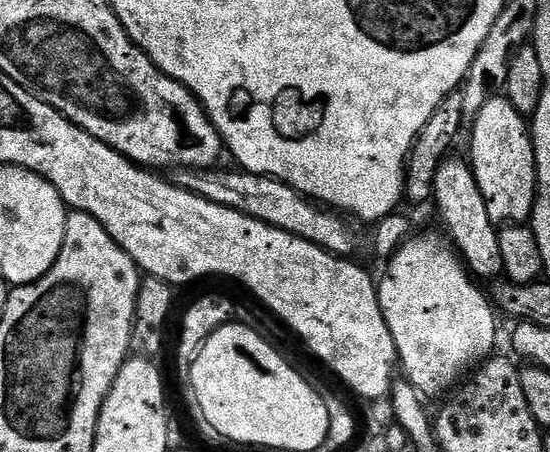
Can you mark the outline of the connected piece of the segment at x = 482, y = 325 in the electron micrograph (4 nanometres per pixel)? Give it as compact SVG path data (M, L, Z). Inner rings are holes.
M440 232L437 233L410 236L388 258L386 265L389 266L386 267L381 281L379 277L377 285L379 307L395 339L400 368L405 368L404 376L409 384L425 399L437 397L440 393L448 394L470 370L480 366L494 352L493 344L497 341L498 314L486 290L484 293L477 289L478 282L471 279L471 274L465 268L457 250Z

